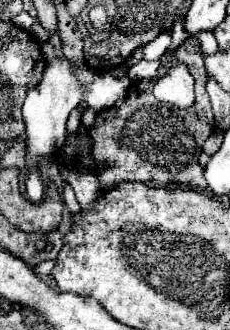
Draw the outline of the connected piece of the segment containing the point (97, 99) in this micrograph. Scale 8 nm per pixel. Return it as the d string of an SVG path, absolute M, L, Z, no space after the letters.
M54 57L48 61L42 81L28 91L28 97L22 107L22 115L26 121L26 143L28 143L28 167L32 169L26 179L26 195L30 201L40 201L44 195L44 185L40 179L40 173L36 171L36 165L46 155L54 153L62 147L66 139L66 119L72 109L76 109L80 103L86 103L88 107L96 107L96 111L102 111L106 107L112 107L118 99L124 99L130 87L130 79L116 79L110 73L98 73L92 71L86 63L80 65L80 69L72 67L70 59L66 57Z

